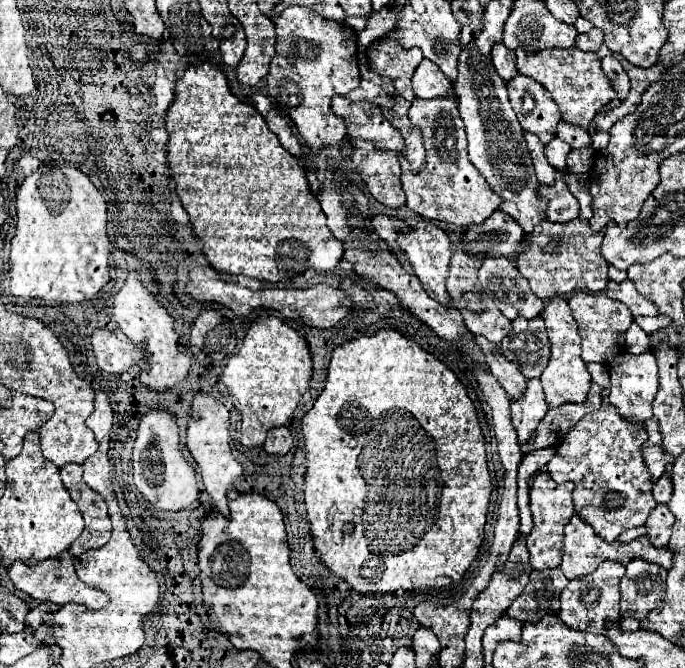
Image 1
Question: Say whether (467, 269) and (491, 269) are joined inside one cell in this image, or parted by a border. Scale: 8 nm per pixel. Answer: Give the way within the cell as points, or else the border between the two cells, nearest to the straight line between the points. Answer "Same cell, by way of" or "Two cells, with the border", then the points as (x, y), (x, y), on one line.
Two cells, with the border (482, 260), (482, 265), (478, 272), (480, 286), (495, 301), (501, 313), (507, 319), (512, 320)

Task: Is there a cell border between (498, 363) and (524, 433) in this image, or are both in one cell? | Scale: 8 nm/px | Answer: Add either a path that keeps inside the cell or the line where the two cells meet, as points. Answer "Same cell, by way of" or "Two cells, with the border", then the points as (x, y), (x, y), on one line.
Two cells, with the border (510, 403), (517, 402), (519, 401), (519, 399), (522, 399), (525, 396), (525, 393), (527, 392), (528, 380)

